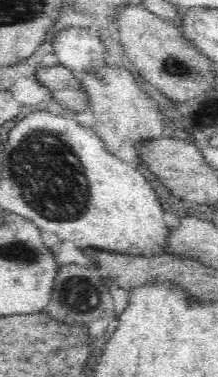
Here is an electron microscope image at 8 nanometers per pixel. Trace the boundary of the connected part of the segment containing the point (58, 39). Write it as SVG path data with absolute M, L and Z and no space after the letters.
M77 26L65 27L65 29L61 29L61 31L55 35L52 46L54 55L58 57L58 63L73 70L78 76L87 71L95 72L98 66L104 63L103 55L105 55L105 45L103 45L103 41L101 41L101 32L92 29Z

